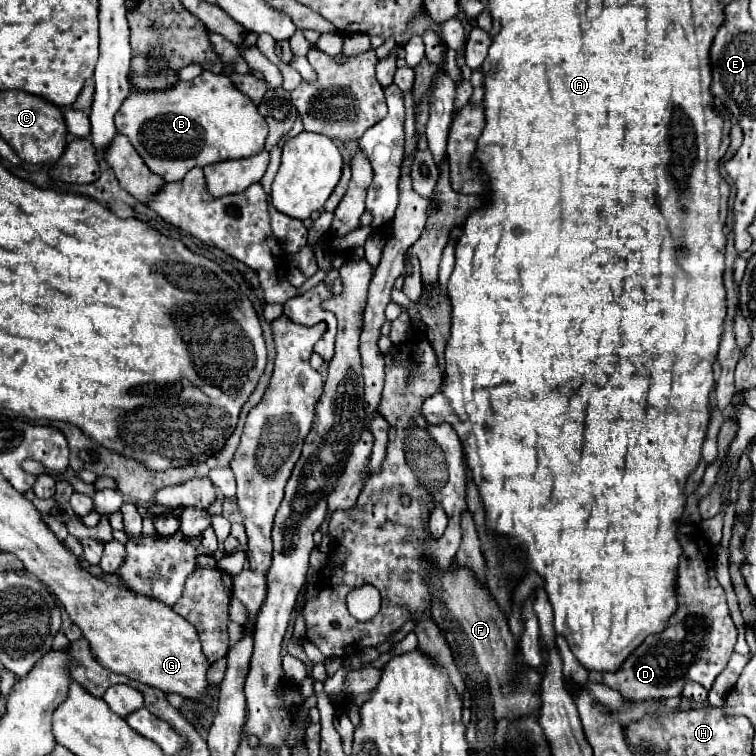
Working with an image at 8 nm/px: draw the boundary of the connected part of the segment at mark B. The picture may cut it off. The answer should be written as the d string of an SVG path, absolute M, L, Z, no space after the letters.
M202 71L194 81L180 81L174 91L162 95L130 93L116 113L116 129L126 135L150 171L164 181L180 181L194 167L244 159L260 153L268 135L266 119L248 95L242 95L220 73Z

